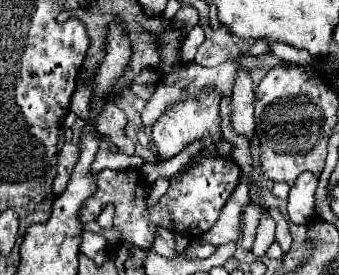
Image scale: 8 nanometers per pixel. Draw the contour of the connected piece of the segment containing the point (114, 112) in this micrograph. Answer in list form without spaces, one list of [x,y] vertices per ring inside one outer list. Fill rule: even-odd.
[[[113,102],[105,104],[103,112],[97,116],[97,130],[107,136],[117,148],[121,154],[127,154],[127,156],[133,156],[135,152],[135,146],[133,142],[125,136],[125,126],[127,126],[127,118],[123,114],[121,108],[117,108]]]

